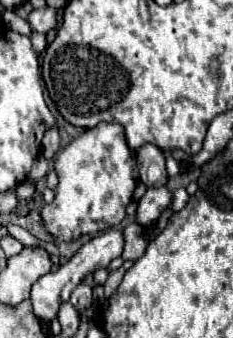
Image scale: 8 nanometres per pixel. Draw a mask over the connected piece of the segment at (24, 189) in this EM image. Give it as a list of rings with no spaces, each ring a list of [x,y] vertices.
[[[25,181],[25,183],[21,183],[21,185],[17,187],[17,199],[19,199],[19,201],[29,201],[29,199],[33,199],[35,191],[37,191],[35,181]]]

